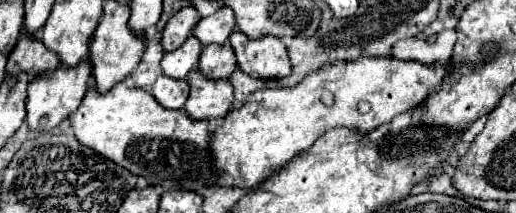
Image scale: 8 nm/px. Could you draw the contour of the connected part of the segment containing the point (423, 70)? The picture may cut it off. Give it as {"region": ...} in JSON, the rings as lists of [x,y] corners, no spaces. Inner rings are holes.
{"region":[[[355,58],[349,62],[333,62],[323,70],[309,74],[303,82],[293,88],[265,88],[253,92],[247,102],[225,116],[223,126],[213,132],[211,138],[211,152],[215,154],[215,168],[223,174],[219,178],[221,186],[239,186],[239,188],[253,188],[265,182],[267,176],[279,172],[291,158],[299,156],[307,150],[317,138],[321,138],[331,128],[357,128],[359,132],[371,132],[381,124],[389,124],[393,116],[421,104],[429,90],[435,90],[437,84],[441,86],[443,78],[451,74],[455,66],[447,64],[421,64],[417,60],[397,60],[397,58]]]}

